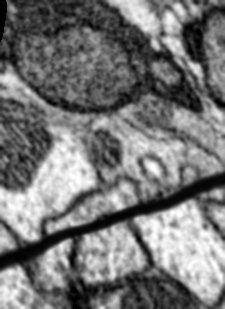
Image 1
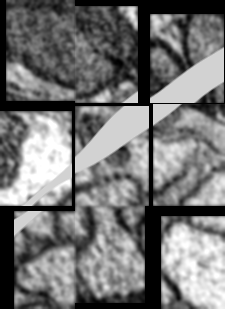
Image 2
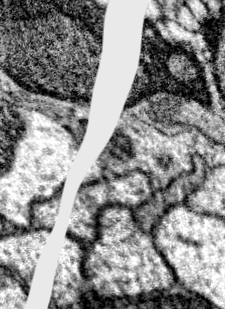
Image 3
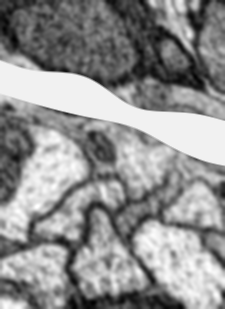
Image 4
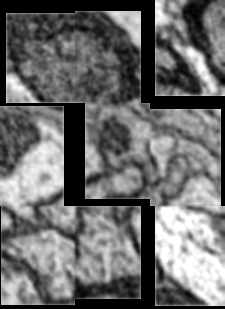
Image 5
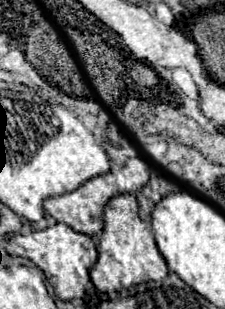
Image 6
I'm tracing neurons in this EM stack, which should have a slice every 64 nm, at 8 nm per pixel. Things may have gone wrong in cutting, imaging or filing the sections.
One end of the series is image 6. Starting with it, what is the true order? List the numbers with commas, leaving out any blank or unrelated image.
6, 5, 1, 3, 4, 2

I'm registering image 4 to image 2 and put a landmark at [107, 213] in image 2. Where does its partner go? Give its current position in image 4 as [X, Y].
[101, 216]

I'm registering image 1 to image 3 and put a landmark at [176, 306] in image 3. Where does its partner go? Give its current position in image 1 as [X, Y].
[150, 288]

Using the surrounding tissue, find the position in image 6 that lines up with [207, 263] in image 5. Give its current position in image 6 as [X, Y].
[213, 256]

